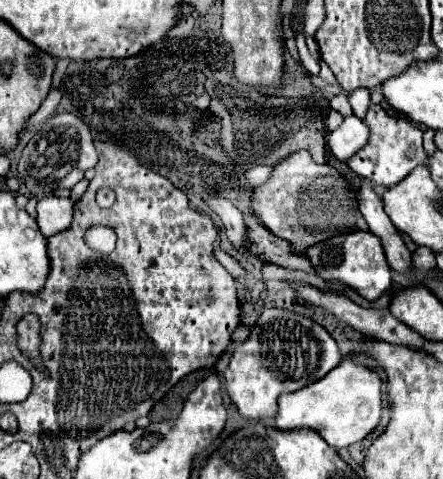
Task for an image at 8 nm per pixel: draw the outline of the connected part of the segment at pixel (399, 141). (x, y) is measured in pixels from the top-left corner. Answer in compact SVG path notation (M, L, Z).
M370 105L362 121L370 129L370 139L368 139L366 147L362 147L358 153L354 153L346 161L346 165L360 177L370 179L378 185L390 187L394 183L400 183L418 163L426 163L426 153L422 149L424 131L418 125L414 125L412 121L390 115L380 105Z

